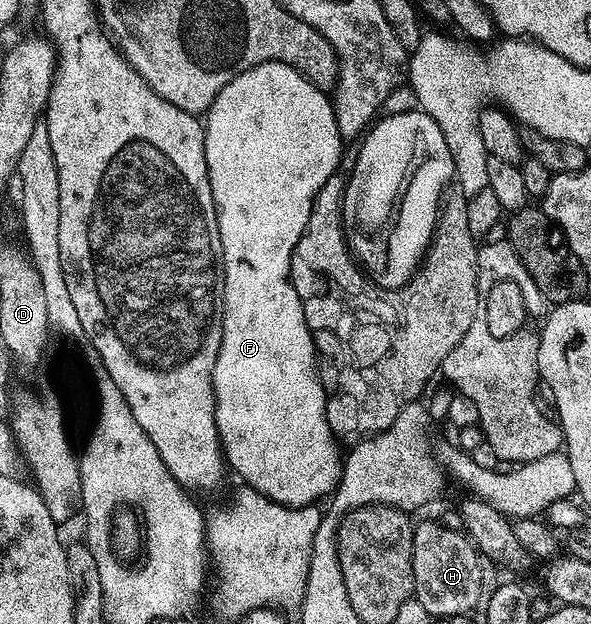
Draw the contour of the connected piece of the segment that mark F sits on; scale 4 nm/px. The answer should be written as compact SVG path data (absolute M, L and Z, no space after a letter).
M262 63L241 77L233 77L217 95L213 105L205 112L205 161L211 182L211 192L217 213L217 225L221 233L221 249L223 250L223 332L221 333L221 349L217 353L215 367L211 371L211 384L215 390L215 424L219 430L219 445L223 449L225 463L240 475L242 482L259 491L265 497L277 501L286 507L310 507L318 504L318 499L326 500L339 485L343 475L342 454L339 451L337 436L331 431L327 420L327 397L323 394L323 384L319 382L317 371L317 352L312 328L307 328L307 315L303 312L304 300L299 298L297 289L291 284L291 255L295 251L297 241L303 238L304 226L309 221L311 210L319 190L329 181L329 177L340 170L340 159L345 150L345 141L337 129L335 104L329 101L328 92L322 91L317 85L309 82L304 75L297 73L284 63Z

